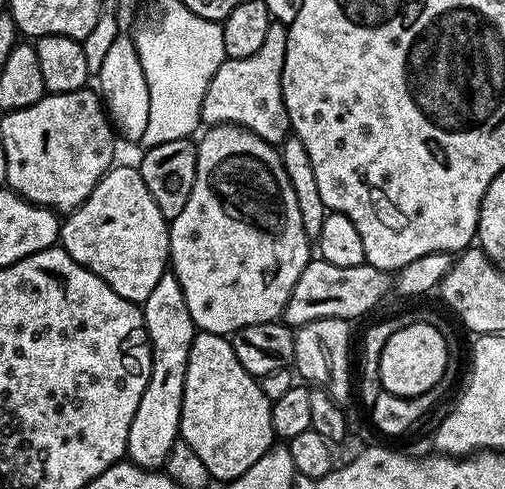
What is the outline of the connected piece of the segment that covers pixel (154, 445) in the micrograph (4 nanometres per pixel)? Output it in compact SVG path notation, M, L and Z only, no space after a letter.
M167 274L156 282L152 294L148 294L146 303L141 305L142 317L146 323L146 333L150 339L152 354L152 370L148 378L148 386L144 386L144 394L140 394L140 406L136 406L136 418L132 418L132 426L128 426L128 446L126 456L129 463L138 468L158 470L163 467L172 450L172 446L180 439L180 410L184 398L184 374L188 370L188 350L192 350L194 333L192 314L188 314L188 302L184 302L184 290L180 290L180 282L173 274Z

